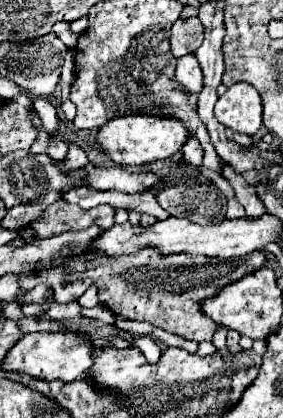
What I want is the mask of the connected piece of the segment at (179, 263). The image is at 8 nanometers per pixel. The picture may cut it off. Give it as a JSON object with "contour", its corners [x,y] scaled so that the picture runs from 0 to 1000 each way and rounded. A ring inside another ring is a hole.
{"contour":[[[534,593],[534,608],[512,603],[519,598],[413,617],[378,617],[371,608],[272,608],[240,634],[258,667],[230,684],[216,679],[233,648],[223,639],[155,646],[145,658],[67,660],[67,682],[110,694],[138,679],[173,677],[187,684],[201,722],[251,722],[272,718],[314,679],[343,679],[350,722],[399,751],[456,766],[527,770],[654,813],[717,818],[753,809],[774,775],[717,751],[710,722],[753,713],[774,694],[788,694],[788,684],[809,684],[816,675],[837,675],[845,665],[894,656],[943,632],[929,603],[873,608],[859,617],[731,617],[661,603],[562,608],[548,593]]]}

